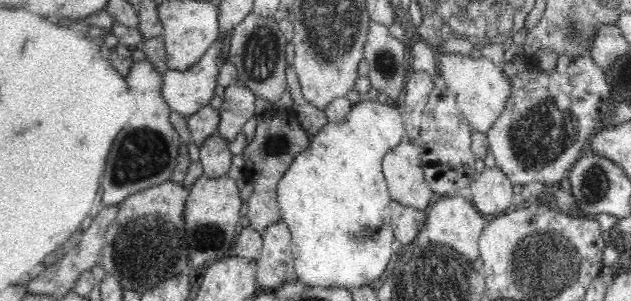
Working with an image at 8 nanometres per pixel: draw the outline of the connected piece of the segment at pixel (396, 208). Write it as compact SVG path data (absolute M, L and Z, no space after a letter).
M392 201L390 205L392 214L392 229L395 237L405 245L417 239L417 235L426 223L426 216L423 211L418 211L413 207L405 207L399 202Z

